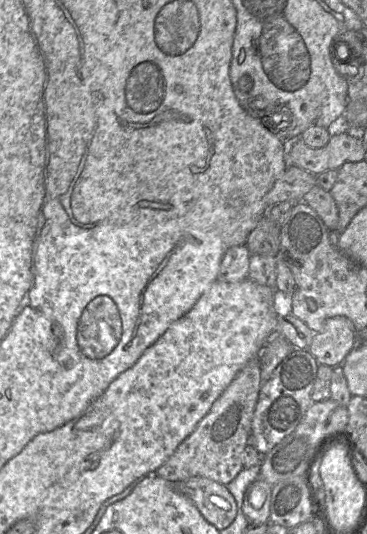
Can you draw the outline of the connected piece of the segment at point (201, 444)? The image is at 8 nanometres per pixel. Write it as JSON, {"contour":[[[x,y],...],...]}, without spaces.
{"contour":[[[260,356],[248,362],[213,403],[193,432],[177,447],[156,474],[169,482],[205,477],[227,485],[244,468],[243,451],[249,444],[252,418],[261,387]]]}

